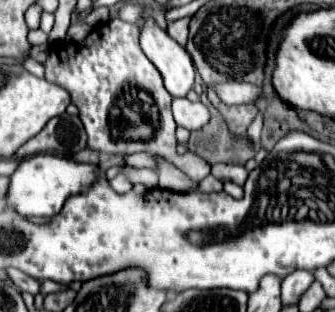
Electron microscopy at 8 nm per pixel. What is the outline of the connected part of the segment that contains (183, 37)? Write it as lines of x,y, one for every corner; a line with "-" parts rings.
183,18
183,20
175,20
167,26
167,34
171,38
175,38
181,46
187,44
187,30
189,30
189,18

